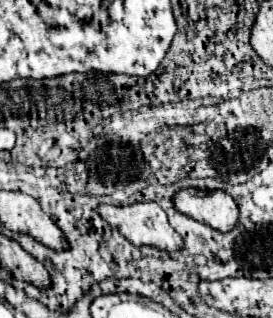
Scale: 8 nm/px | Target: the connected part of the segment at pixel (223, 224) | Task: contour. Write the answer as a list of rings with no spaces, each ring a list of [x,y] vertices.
[[[184,188],[172,196],[172,204],[178,212],[218,232],[230,232],[238,222],[238,204],[224,190]]]

